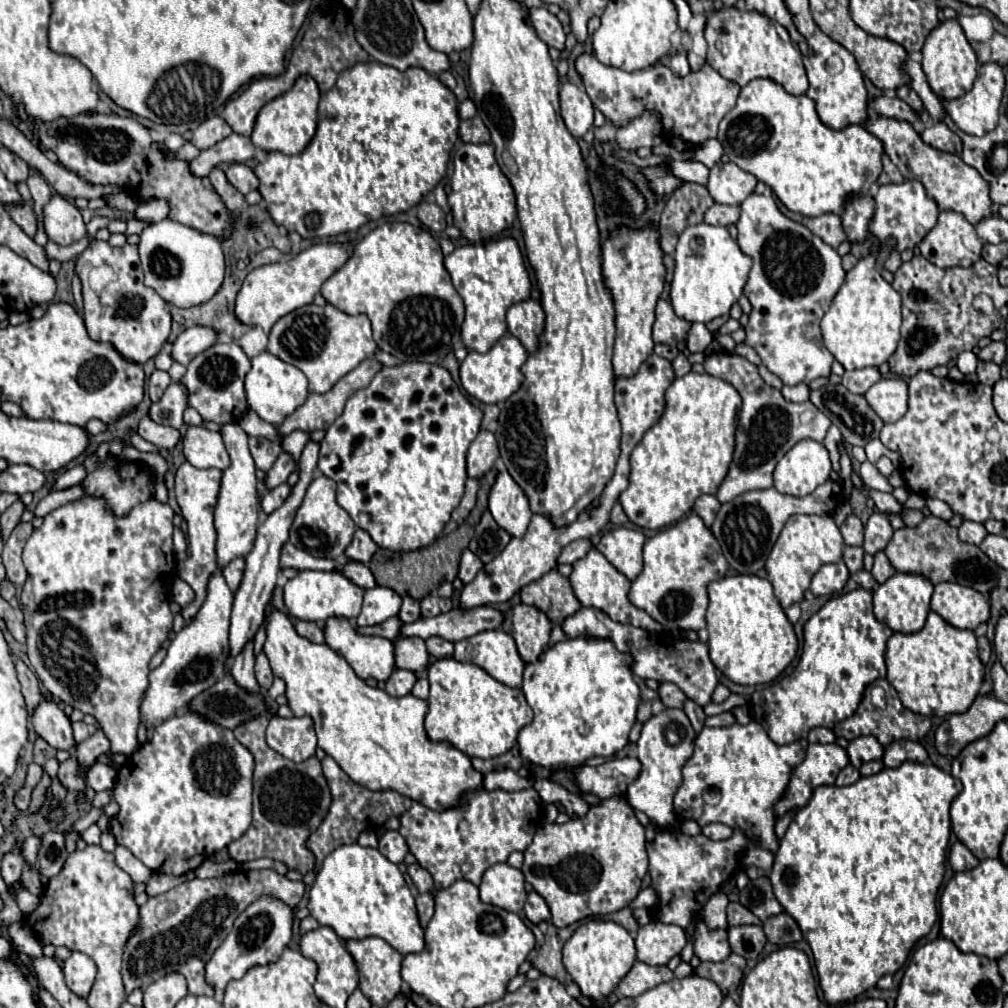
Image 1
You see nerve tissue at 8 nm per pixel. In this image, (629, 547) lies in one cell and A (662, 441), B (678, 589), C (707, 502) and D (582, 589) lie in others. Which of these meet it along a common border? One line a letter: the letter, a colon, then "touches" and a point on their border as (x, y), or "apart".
A: touches (636, 527)
B: touches (642, 560)
C: apart
D: touches (612, 564)

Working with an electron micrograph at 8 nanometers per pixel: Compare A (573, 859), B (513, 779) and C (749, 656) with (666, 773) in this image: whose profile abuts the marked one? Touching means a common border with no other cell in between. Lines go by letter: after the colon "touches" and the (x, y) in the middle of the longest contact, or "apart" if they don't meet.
A: touches (630, 803)
B: apart
C: apart

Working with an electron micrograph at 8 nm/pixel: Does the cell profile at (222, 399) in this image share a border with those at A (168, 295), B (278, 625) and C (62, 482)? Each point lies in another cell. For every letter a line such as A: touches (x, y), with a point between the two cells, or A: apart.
A: apart
B: apart
C: apart

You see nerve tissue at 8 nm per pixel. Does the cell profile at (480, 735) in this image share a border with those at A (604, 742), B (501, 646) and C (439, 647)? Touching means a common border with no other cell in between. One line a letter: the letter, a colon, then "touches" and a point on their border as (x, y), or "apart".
A: touches (532, 718)
B: touches (486, 672)
C: touches (442, 657)

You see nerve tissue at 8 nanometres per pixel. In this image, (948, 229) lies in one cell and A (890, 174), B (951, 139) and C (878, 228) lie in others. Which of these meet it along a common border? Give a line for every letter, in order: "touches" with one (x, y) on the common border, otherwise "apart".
A: apart
B: apart
C: touches (930, 230)

